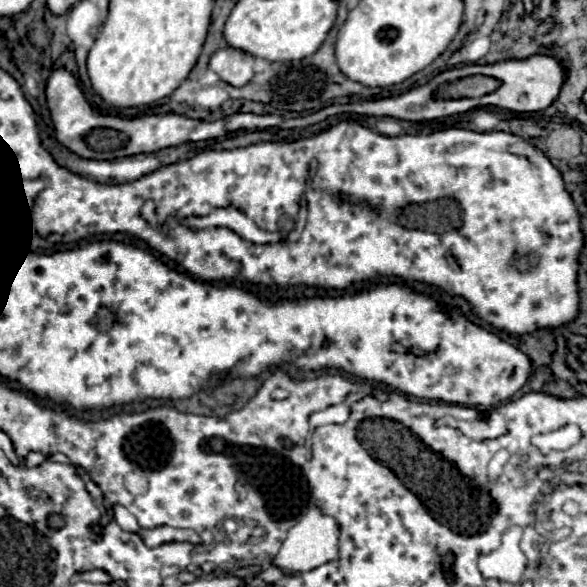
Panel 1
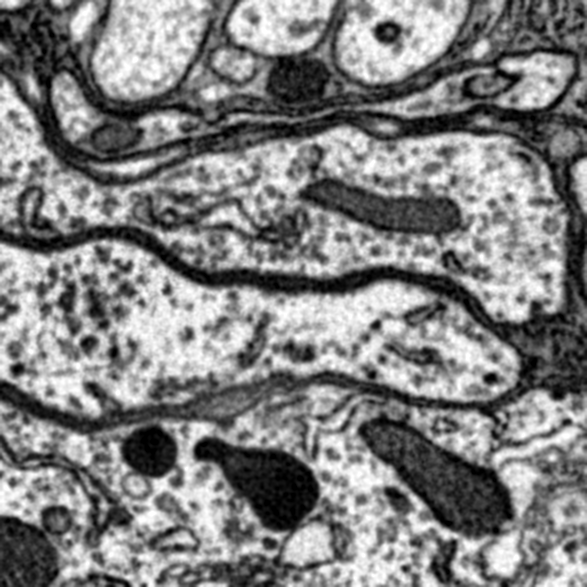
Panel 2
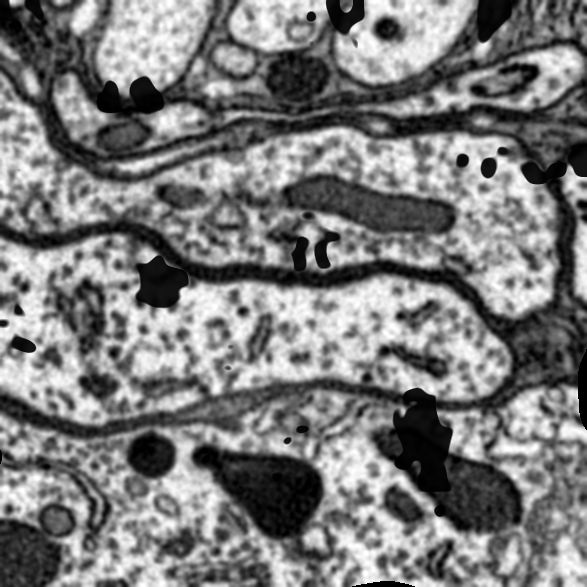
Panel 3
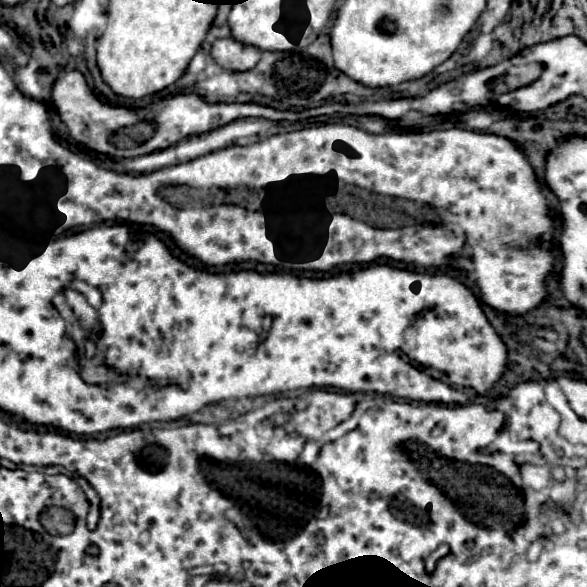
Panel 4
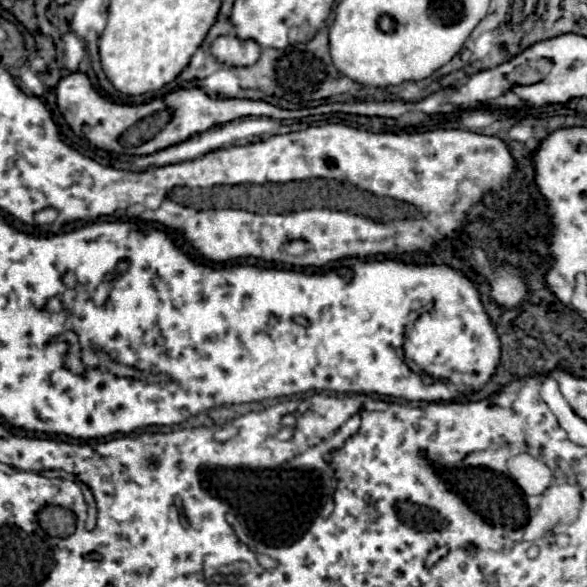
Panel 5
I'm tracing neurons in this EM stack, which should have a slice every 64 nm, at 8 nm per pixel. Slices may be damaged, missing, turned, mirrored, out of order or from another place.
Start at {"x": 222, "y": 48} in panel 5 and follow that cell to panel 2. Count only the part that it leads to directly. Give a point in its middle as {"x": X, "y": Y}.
{"x": 230, "y": 61}

